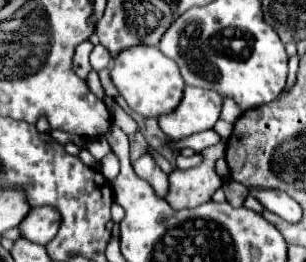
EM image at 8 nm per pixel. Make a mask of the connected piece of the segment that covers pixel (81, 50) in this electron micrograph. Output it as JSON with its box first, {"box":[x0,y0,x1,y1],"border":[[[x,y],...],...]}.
{"box":[73,42,93,78],"border":[[[83,42],[77,46],[75,50],[75,58],[73,58],[73,68],[77,72],[79,78],[87,78],[87,74],[91,72],[91,64],[89,64],[89,54],[93,50],[93,44],[91,42]]]}

